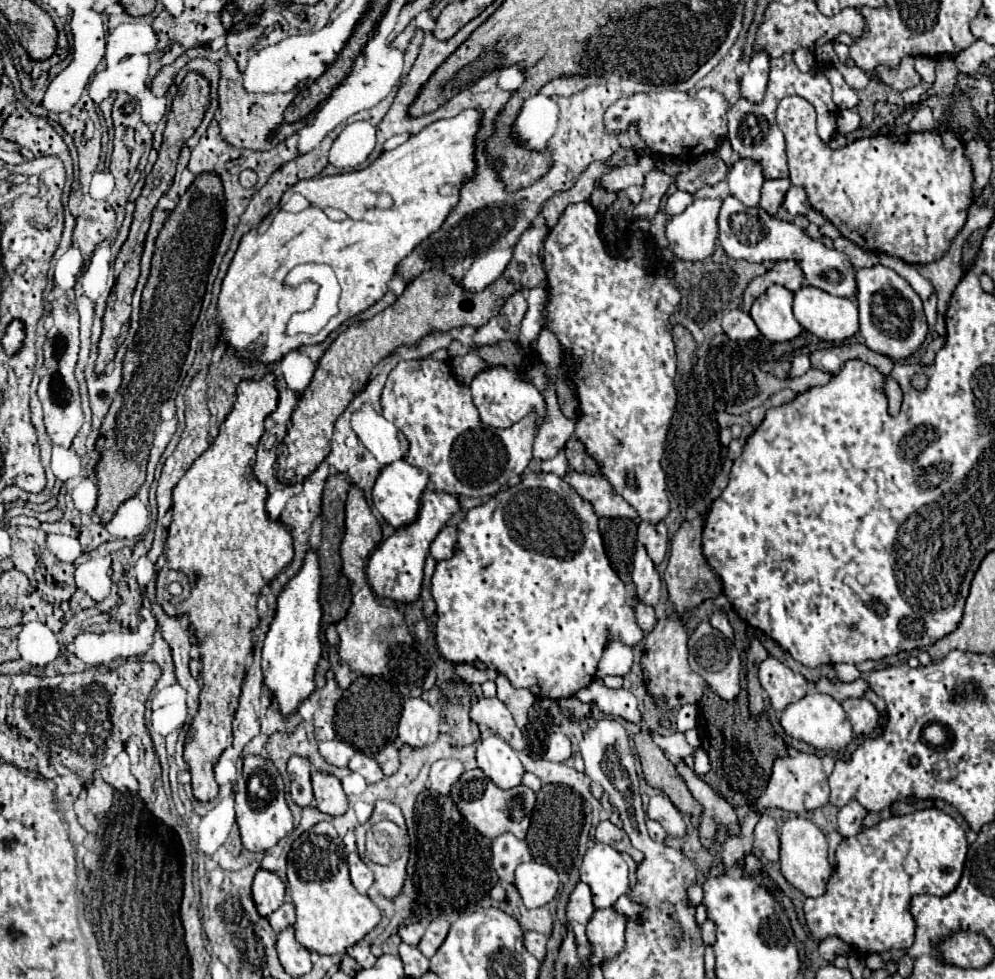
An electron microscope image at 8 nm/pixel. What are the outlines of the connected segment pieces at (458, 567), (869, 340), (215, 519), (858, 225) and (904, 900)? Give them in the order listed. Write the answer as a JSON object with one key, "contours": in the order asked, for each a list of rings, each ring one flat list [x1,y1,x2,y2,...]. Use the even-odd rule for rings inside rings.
{"contours":[[[528,471,518,485,508,487,506,491,492,497,488,503,474,507,466,513,466,519,458,525,458,551,454,553,452,559,440,561,436,565,436,571,432,577,432,597,438,605,438,609,436,609,436,615,438,615,436,643,438,643,438,651,442,653,444,659,448,659,452,663,474,663,480,659,486,667,496,669,498,673,508,677,508,681,514,687,524,687,524,689,530,689,534,695,550,697,550,699,562,699,562,697,574,695,576,691,580,691,582,687,586,687,594,681,598,661,602,657,604,645,610,635,618,637,622,643,626,643,630,647,636,645,644,635,636,623,634,607,626,595,626,587,620,581,620,577,616,575,616,571,610,567,610,561,606,557,602,535,598,531,598,515,594,513,590,503,586,503,586,499,582,499,564,481,564,477,554,475,554,473]],[[884,265,858,269,856,287,856,299,860,309,860,335,864,337,864,345,892,359,906,359,908,355,912,355,928,333,922,299,898,273]],[[266,373,258,381,242,379,236,389,234,407,220,425,218,437,174,487,172,523,166,539,166,567,160,573,168,569,180,571,188,577,192,587,190,595,176,605,172,599,164,599,162,579,156,591,158,603,168,615,188,615,190,623,196,627,204,663,200,673,200,709,188,729,184,745,184,761,190,767,192,791,198,801,210,801,218,795,214,765,232,743,232,719,238,709,246,657,252,649,252,635,260,623,256,611,260,591,294,555,288,527,280,519,272,521,266,511,268,487,252,473,264,421,276,407,278,389,274,373]],[[786,97,778,105,778,127,786,137,790,183,802,187,814,211,822,213,840,233,864,251,894,255,912,265,938,261,962,231,968,209,974,203,974,171,964,143,950,129,920,131,906,135,874,135,856,139,840,149,830,149,816,133,814,107,802,97]],[[936,807,882,819,878,825,864,827,860,833,842,839,842,843,836,847,836,867,834,875,830,877,826,895,818,899,808,897,804,901,806,925,814,943,820,943,826,937,838,937,844,943,852,945,862,959,874,953,886,953,890,949,910,949,916,935,916,921,910,911,912,899,916,895,950,895,962,879,966,851,968,841,964,829,950,815]]]}

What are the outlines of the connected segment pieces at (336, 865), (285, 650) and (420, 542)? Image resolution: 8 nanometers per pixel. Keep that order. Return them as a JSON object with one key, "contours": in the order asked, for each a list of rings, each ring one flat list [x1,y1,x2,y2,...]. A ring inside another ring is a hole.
{"contours":[[[320,821,302,833,288,853,288,887,296,907,296,939,320,955,344,953,380,923,380,909,366,895,358,893,348,875,346,849,336,829]],[[310,545,302,567,278,595,274,621,266,633,262,649,262,673,280,709,292,713,300,701,314,691,314,673,322,659,322,607,320,607,320,567,318,553]],[[426,491,422,495,422,515,418,515,418,523,414,523,414,527,398,529,392,537,382,541,380,547,368,559,366,573,376,595,390,597,394,601,404,601,404,603,412,603,418,599,422,575,424,575,424,561,430,551,430,545,440,533,440,529,450,521,450,517,454,517,458,509,460,509,460,503,452,493]]]}

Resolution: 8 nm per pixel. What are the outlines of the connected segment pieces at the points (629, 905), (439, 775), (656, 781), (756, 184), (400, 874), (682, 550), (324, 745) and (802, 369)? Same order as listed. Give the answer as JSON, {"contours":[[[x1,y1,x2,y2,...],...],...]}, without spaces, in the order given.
{"contours":[[[622,895,614,905,617,911,624,913,628,920,635,920,645,909,642,905,632,902,627,895]],[[440,759,430,769,428,787,438,793,450,793,452,785,460,779,464,773,464,763,458,759]],[[646,729,640,731,638,735,634,735,634,747,642,761,642,771,644,771,648,785,664,791,682,813,700,817,702,805,692,797,692,793,686,787,686,781,678,775,676,765,652,741,652,735]],[[736,159,728,173,730,193,746,207,756,207,760,201,760,189,764,183,762,167,754,159]],[[408,851,402,859,390,863,390,865,376,865,368,861,370,871,374,873,374,887,388,899,396,899,402,893,404,881,406,881,406,865,408,865]],[[698,515,692,521,684,521,678,533,672,537,672,553,666,569,666,585,678,613,690,611,704,599,716,599,722,593,722,583,718,575,710,569,710,565,702,555,702,523,704,523,702,515]],[[342,739,322,741,320,747,318,747,318,751,320,751,320,755,322,755,328,763,332,763,332,765,336,765,336,767,346,767,348,761,350,761,350,757,356,753,356,751,354,751,346,741,342,741]],[[798,355,791,361,791,369,788,375,789,378,800,377,804,375,810,368,809,355]]]}

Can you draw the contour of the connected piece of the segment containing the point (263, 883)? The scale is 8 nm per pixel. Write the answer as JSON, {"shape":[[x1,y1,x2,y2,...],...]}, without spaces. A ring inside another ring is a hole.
{"shape":[[258,869,252,883,252,899,262,917,268,917,284,903,284,893,286,893,286,885,276,873]]}

